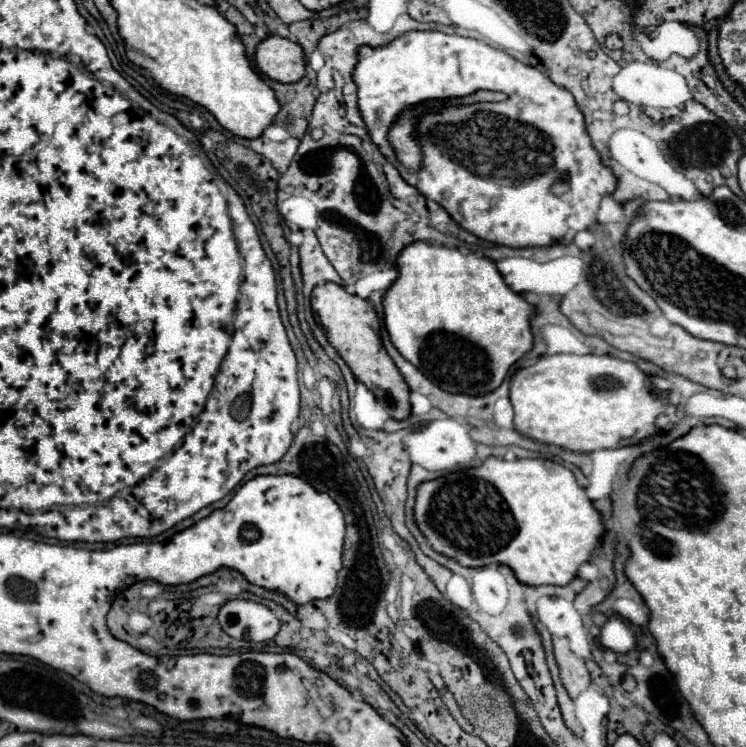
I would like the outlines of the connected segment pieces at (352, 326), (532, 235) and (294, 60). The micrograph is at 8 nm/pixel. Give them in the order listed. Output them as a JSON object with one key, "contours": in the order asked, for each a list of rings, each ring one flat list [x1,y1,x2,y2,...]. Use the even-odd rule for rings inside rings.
{"contours":[[[324,282,312,290,312,310,318,316,328,342,336,348,342,360,348,364,358,382,368,386,380,406,396,420,410,416,410,390,402,374,396,370,392,358,388,358,384,346,380,346,380,320,368,300,348,294,340,284]],[[410,30,386,46,360,46,352,80,358,88,360,116,366,122,370,140,380,148,384,158,398,168,400,176,410,186,418,188,428,200,438,202,444,210,448,210,456,224,482,240,510,248,570,244,578,230,588,230,596,224,600,198,604,194,612,194,616,188,616,176,602,164,598,152,594,150,584,130,584,116,580,114,572,94,568,94,562,86,556,86,536,68,514,60,504,50,492,48,482,40,444,32],[478,88,500,90,510,96,504,102,446,106,444,110,422,114,416,124,416,140,422,148,422,168,418,172,404,168,386,140,388,128,396,116,404,108,422,100,460,98,476,92],[558,180,560,196,552,192,552,186]],[[268,36,256,48,256,66,276,82,298,82,304,76,302,48,282,36]]]}

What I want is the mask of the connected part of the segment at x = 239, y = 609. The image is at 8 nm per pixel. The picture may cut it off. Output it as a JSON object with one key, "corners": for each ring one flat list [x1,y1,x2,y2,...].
{"corners":[[230,600,218,612,222,630,236,640,266,642,280,630,280,620,262,604,250,600]]}

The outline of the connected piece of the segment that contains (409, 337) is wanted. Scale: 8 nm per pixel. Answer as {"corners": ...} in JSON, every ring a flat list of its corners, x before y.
{"corners":[[412,242,398,254,396,268,398,278,382,298,386,330,396,350,438,388,470,396,488,394,502,384,508,368,532,348,530,316,534,314,534,306,508,290,492,260,462,254,458,248,450,250,428,242]]}

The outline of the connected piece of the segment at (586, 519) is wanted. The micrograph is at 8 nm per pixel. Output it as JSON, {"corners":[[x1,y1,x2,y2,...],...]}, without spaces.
{"corners":[[486,458,480,466,476,468,466,468,466,470,458,470,458,472,448,472,436,480,428,480,428,482,422,482,418,484,418,490,416,490,416,504,414,504,414,520,416,520,416,526,418,530,424,534,424,538,428,540,428,544,432,546,434,552,438,554,444,554,452,560,456,560,458,564,462,566,468,566,468,568,480,568,480,566,488,566,492,562,498,562,498,564,504,564,508,568,512,568,512,572,516,574,518,582,522,584,528,584,528,586,540,586,540,584,556,584,556,586,566,586,578,572,578,568,590,560,590,554,592,550,598,546,602,534,604,534,604,526,602,526,602,518,600,514,594,510,590,498,586,496,584,488,578,486,578,482,574,480,574,474,564,468,562,464,556,464,552,460,512,460,512,462,506,462,506,460,500,460,500,458]]}

